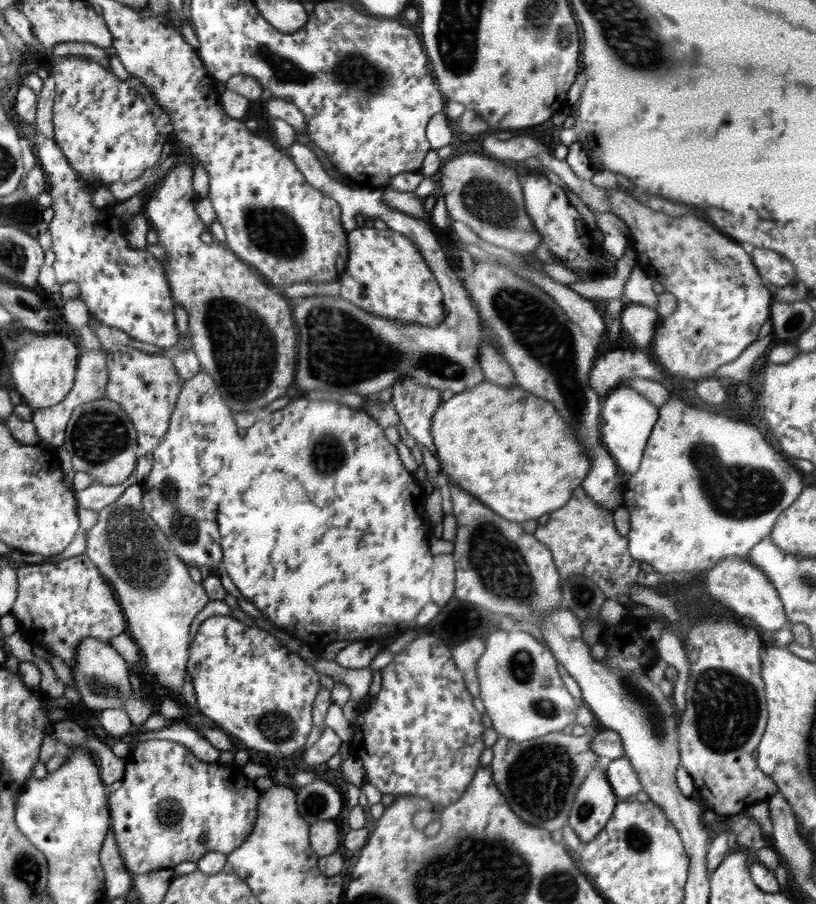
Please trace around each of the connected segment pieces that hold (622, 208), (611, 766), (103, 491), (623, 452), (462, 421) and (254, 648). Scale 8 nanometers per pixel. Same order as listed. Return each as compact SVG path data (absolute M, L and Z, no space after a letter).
M610 189L609 201L612 214L618 216L630 231L630 245L640 265L656 282L676 298L676 311L668 318L661 318L653 339L654 354L666 373L694 383L713 378L722 365L734 362L748 346L758 341L758 334L766 320L771 318L773 288L764 282L752 258L738 248L736 242L722 236L708 222L698 216L674 218L654 211L633 194L625 190Z
M626 757L605 762L604 769L610 787L618 800L626 800L643 790L634 767Z
M134 475L129 476L122 484L115 484L114 486L104 486L95 482L92 486L75 493L77 506L88 510L100 511L105 506L116 502L127 489L127 486L134 483Z
M627 384L616 386L603 399L601 413L599 414L601 443L609 450L609 455L625 474L636 474L639 469L646 442L658 417L659 408L656 408L654 404Z
M485 380L474 388L454 393L434 411L431 429L445 478L476 496L498 516L512 522L538 519L562 508L570 500L574 488L581 486L591 467L589 456L584 456L585 448L578 444L574 432L564 424L556 408L522 388L498 386Z
M238 614L230 615L214 615L206 618L189 644L189 662L187 663L187 673L190 675L192 684L195 688L197 698L197 706L199 714L208 716L213 720L220 729L227 730L232 738L243 748L259 750L265 752L269 756L288 756L296 750L300 750L310 734L313 726L312 707L314 699L320 690L320 674L318 674L311 665L305 663L298 654L290 651L283 643L278 642L278 639L272 635L272 632L265 631L264 628L255 626L254 623Z

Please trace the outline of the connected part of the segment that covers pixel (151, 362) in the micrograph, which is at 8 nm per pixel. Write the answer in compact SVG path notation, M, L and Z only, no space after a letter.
M115 344L105 350L108 380L104 398L117 402L136 430L138 455L144 455L160 445L169 428L171 412L185 379L176 374L172 360L165 355L152 355L138 348Z

